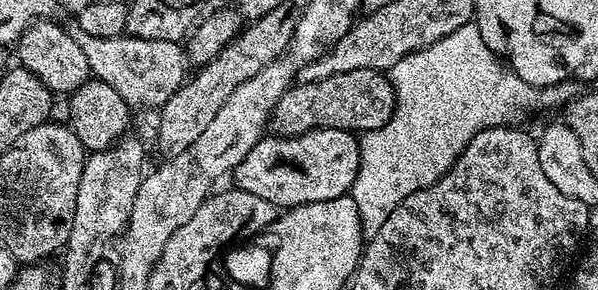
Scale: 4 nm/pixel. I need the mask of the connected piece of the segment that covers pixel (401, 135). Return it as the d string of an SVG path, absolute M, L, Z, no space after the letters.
M474 22L460 26L446 37L432 42L432 46L400 58L400 62L396 62L396 66L388 70L388 75L390 85L394 88L394 113L392 118L388 118L388 122L384 122L384 126L361 133L358 142L360 170L349 191L356 202L356 210L360 210L362 235L366 238L374 236L376 230L384 226L388 214L392 214L392 210L396 210L396 206L400 206L400 202L404 202L408 194L416 194L416 190L424 190L436 183L458 161L458 155L476 134L480 134L485 128L513 125L521 116L526 116L537 108L565 105L580 92L577 88L579 85L574 82L546 87L530 85L484 44Z

